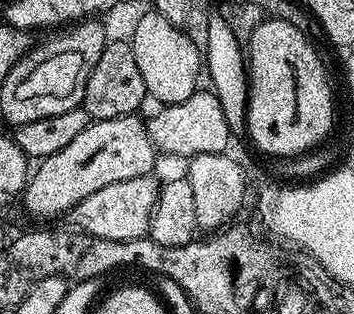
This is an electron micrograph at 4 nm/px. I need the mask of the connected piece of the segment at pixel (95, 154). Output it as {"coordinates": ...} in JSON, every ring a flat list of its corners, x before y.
{"coordinates":[[135,114,120,118,100,118,76,136,61,152,42,159,28,177,21,191,23,206,35,218,66,215,85,196,93,196,97,188,117,184,117,180,133,180,152,173,157,151,149,140,144,119]]}

